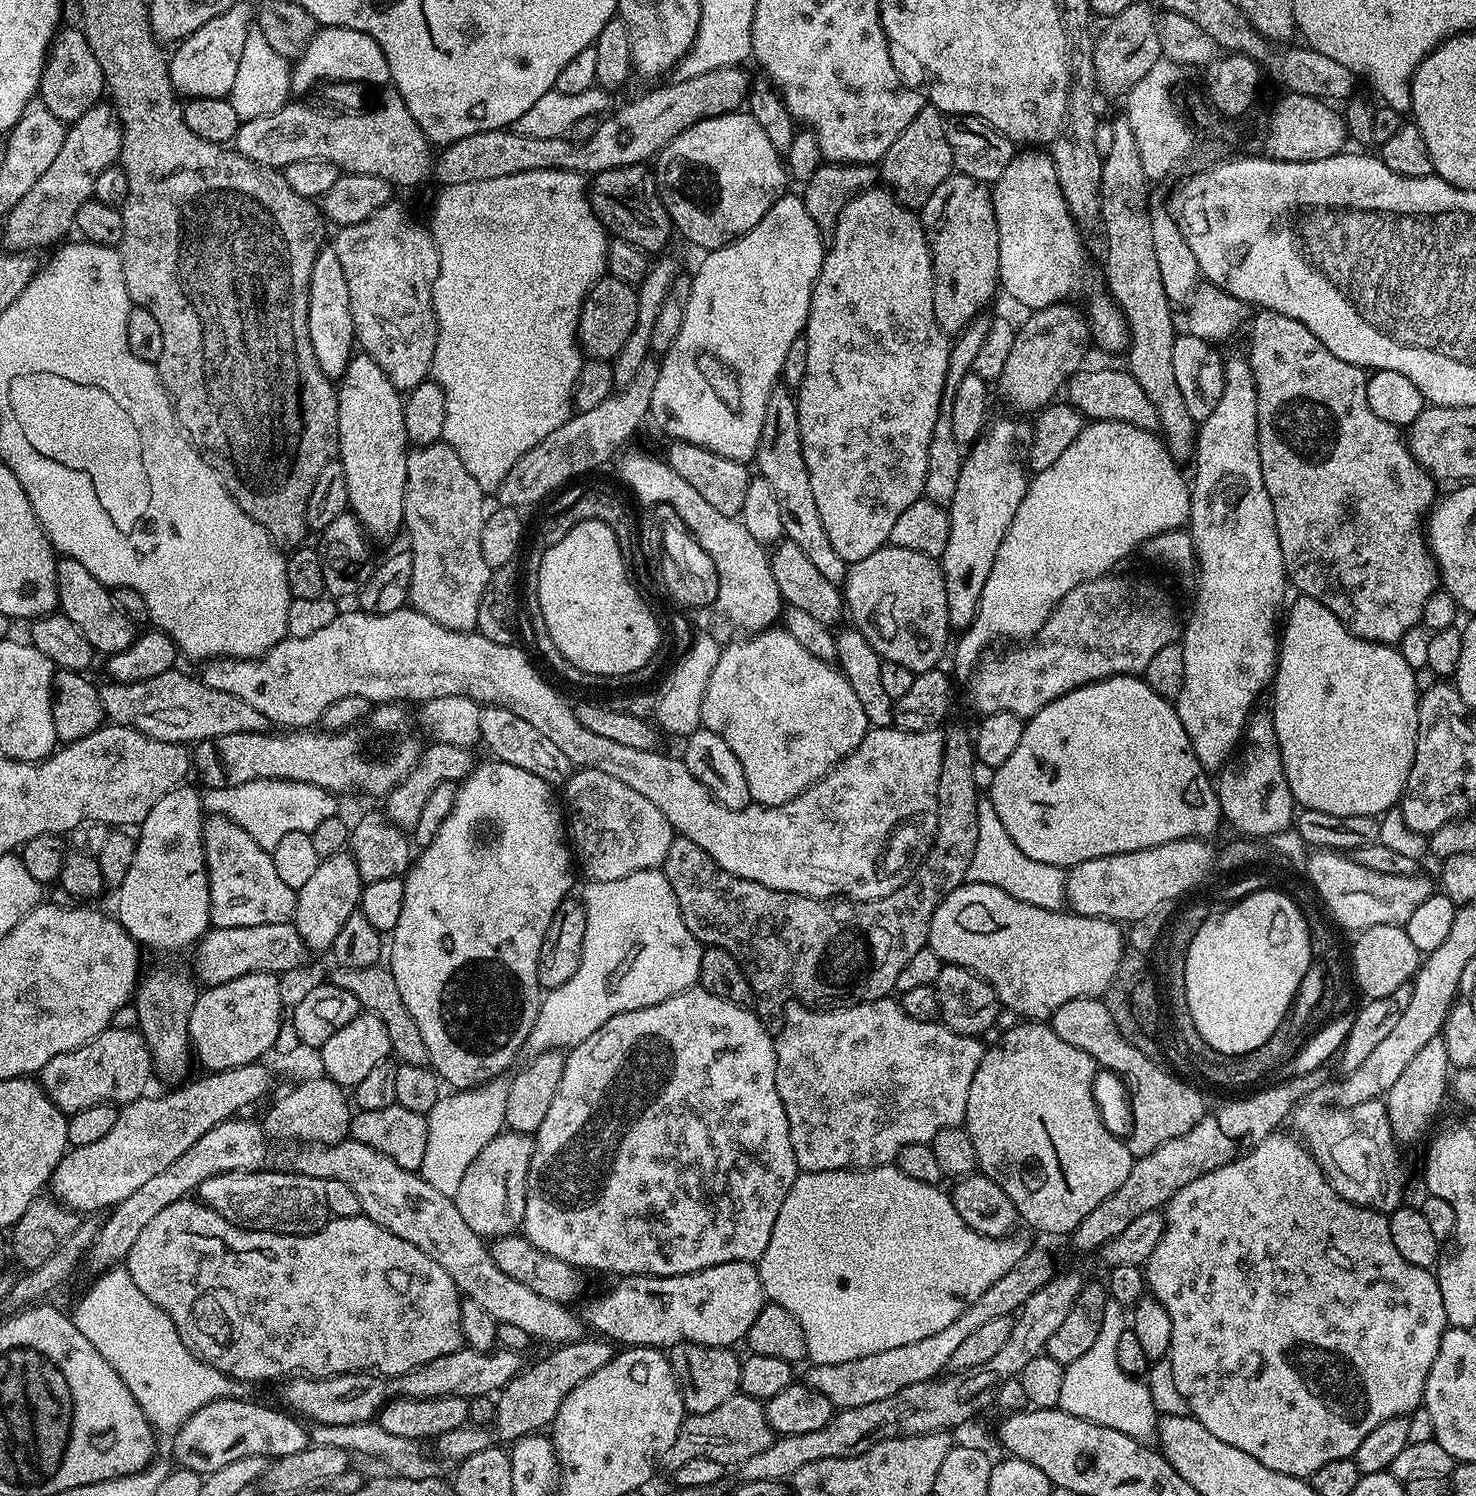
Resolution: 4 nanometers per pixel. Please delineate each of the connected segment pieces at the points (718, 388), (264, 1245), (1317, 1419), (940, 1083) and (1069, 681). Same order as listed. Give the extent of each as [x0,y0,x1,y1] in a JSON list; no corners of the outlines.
[[651,194,826,462],[126,1198,464,1382],[1146,1134,1449,1478],[775,998,985,1172],[972,574,1182,718]]

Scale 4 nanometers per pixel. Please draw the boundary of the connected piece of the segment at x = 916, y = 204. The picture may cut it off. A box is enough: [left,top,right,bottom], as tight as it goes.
[878,102,953,210]

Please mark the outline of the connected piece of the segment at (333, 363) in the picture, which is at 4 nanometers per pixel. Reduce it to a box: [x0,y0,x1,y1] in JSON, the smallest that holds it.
[308,246,358,382]

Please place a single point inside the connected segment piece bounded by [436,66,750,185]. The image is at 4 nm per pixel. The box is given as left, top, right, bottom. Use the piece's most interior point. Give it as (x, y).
(638, 131)

